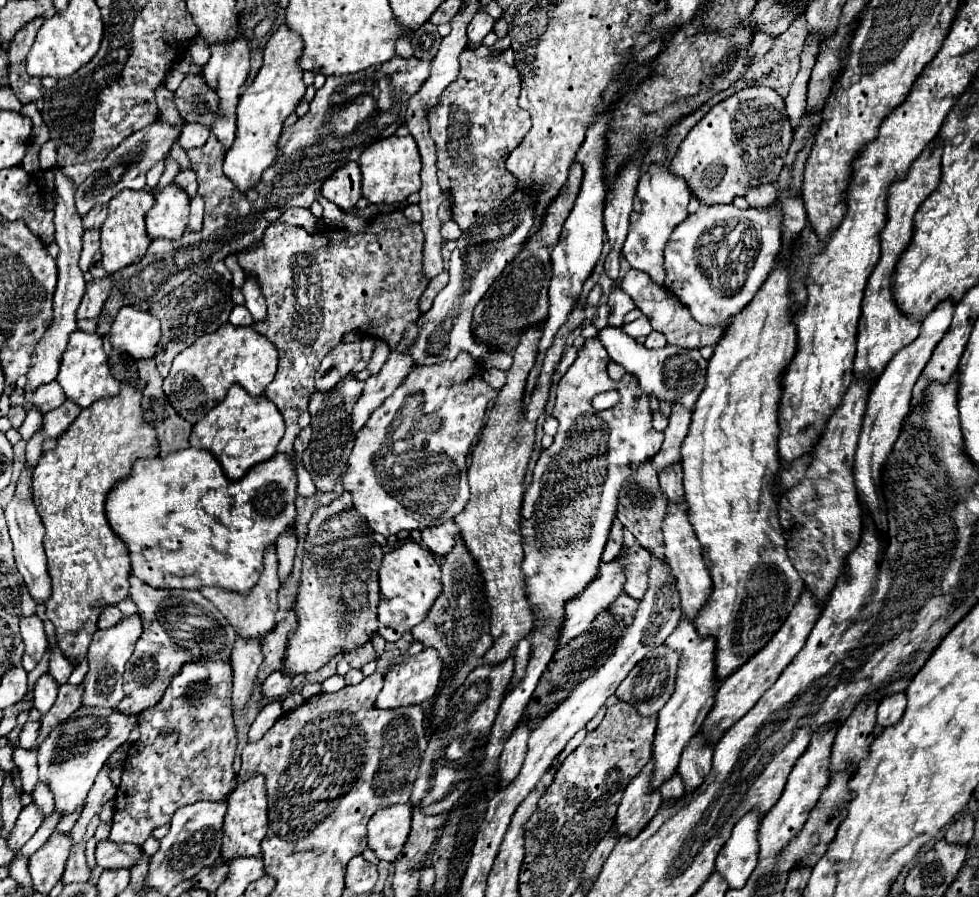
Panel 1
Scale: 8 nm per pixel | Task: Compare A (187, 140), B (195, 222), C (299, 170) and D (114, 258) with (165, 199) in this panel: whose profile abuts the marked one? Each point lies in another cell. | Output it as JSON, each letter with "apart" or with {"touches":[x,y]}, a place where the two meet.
{"A":"apart","B":{"touches":[188,213]},"C":{"touches":[169,239]},"D":{"touches":[144,217]}}

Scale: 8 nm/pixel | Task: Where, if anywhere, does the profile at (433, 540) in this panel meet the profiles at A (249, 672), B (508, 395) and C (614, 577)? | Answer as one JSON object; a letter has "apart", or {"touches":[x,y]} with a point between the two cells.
{"A":"apart","B":{"touches":[458,526]},"C":"apart"}

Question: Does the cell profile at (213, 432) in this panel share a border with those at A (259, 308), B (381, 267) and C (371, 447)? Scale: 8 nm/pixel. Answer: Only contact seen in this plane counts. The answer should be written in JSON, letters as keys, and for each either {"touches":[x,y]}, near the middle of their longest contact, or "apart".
{"A":"apart","B":{"touches":[282,418]},"C":"apart"}

